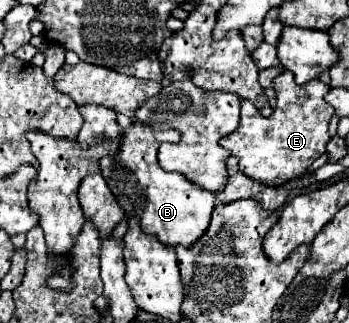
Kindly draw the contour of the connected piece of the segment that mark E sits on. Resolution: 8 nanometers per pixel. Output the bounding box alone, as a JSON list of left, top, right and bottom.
[219,71,333,187]

